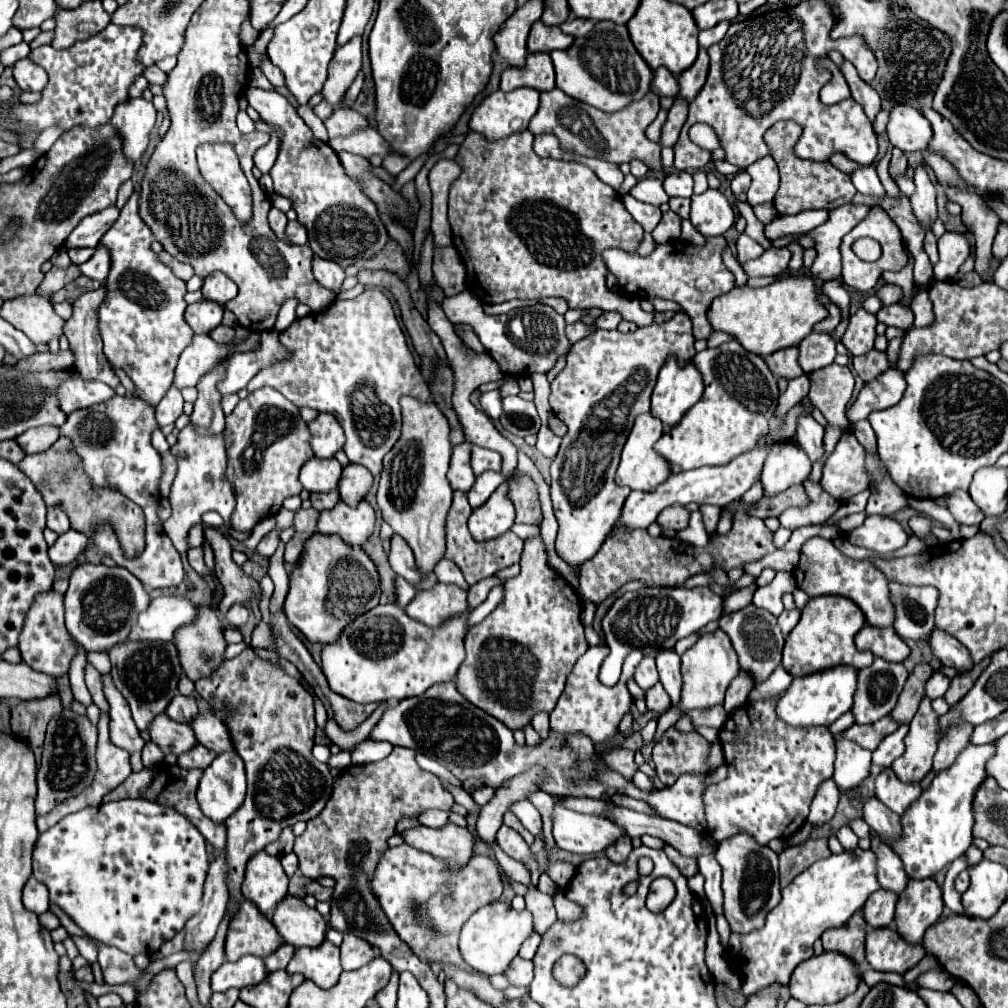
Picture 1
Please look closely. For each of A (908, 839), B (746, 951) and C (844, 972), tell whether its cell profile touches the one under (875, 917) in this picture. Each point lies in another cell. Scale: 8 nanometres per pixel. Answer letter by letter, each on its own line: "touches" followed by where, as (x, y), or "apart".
A: apart
B: touches (869, 896)
C: apart

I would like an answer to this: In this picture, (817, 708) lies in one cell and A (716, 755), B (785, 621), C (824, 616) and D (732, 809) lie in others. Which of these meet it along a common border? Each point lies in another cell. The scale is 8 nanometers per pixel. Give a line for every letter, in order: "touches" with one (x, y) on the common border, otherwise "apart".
A: apart
B: apart
C: touches (827, 668)
D: touches (794, 724)

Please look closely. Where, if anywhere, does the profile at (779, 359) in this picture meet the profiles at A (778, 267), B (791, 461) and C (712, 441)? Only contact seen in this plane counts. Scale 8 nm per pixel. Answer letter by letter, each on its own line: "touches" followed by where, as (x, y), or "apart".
A: apart
B: apart
C: touches (769, 368)

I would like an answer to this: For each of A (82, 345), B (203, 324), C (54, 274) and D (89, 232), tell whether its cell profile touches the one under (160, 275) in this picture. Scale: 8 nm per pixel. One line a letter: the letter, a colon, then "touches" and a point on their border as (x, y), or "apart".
A: touches (98, 326)
B: touches (186, 322)
C: apart
D: touches (111, 226)

